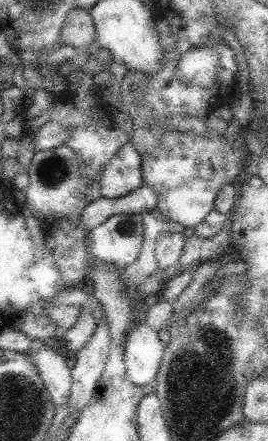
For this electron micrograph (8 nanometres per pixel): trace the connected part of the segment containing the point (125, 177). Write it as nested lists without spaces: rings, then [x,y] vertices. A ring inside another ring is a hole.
[[[129,140],[104,166],[99,182],[103,198],[125,196],[143,185],[142,158]]]

